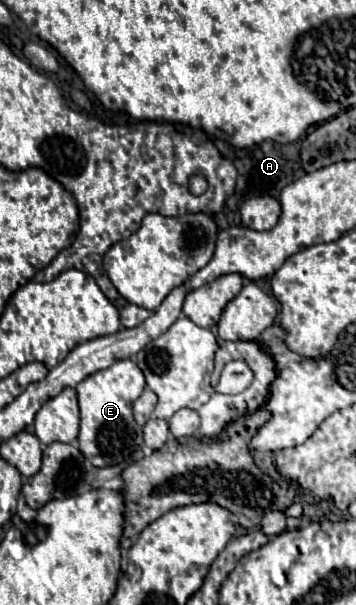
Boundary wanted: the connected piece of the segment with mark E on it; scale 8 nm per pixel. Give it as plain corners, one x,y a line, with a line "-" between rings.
130,359
116,361
108,369
102,369
82,383
78,383
78,403
80,403
80,435
78,449
94,467
110,467
130,461
130,457
142,445
142,427
134,421
132,403
144,391
144,375
138,365

